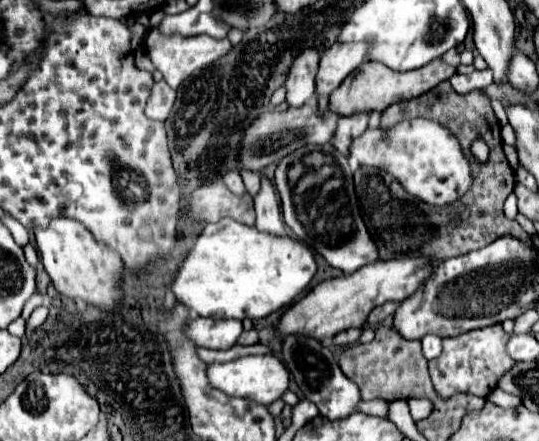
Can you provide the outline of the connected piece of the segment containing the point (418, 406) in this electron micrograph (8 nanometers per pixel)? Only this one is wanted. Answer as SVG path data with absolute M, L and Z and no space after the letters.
M409 400L407 404L409 404L413 420L421 420L421 418L429 416L429 412L431 412L431 402L429 400Z

